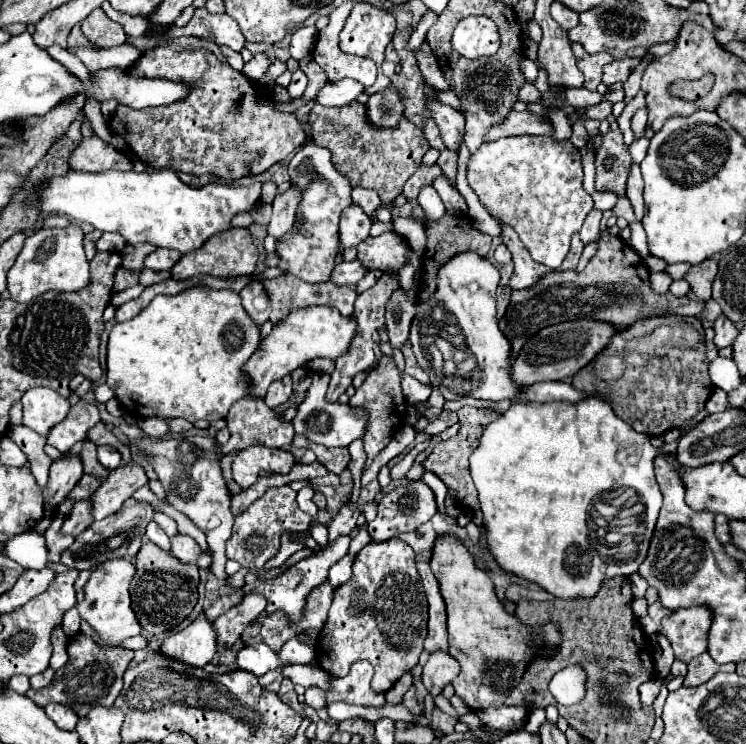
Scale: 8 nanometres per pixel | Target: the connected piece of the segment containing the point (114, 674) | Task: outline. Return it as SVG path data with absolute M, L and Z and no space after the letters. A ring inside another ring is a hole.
M80 634L74 638L76 642L68 644L68 662L56 670L56 676L50 686L42 690L30 690L28 698L32 698L38 706L46 706L50 702L64 704L72 708L78 718L86 718L94 706L112 706L116 696L122 690L122 674L128 668L134 652L126 648L100 648L92 638Z

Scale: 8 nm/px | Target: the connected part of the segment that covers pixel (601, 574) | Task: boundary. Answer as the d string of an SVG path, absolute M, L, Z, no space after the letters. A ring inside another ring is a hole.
M584 398L584 402L514 402L498 420L494 420L482 434L478 448L472 452L470 456L470 476L474 480L474 486L478 490L478 498L480 498L480 508L484 514L484 528L488 532L488 546L490 552L494 554L496 562L506 570L512 572L520 578L532 580L536 584L540 584L544 590L548 590L554 596L560 598L576 598L576 596L594 596L602 584L602 580L612 578L612 576L630 576L634 572L638 572L638 566L644 562L646 552L648 552L648 544L654 532L654 524L662 506L662 494L658 488L658 482L654 478L654 456L658 454L658 450L650 444L650 436L648 434L640 434L636 430L632 430L632 426L628 426L626 422L622 422L620 418L616 418L614 410L610 408L608 402L600 400L600 398ZM618 488L632 488L636 490L640 502L644 504L644 514L640 518L642 524L628 526L624 528L624 536L620 542L616 544L608 544L606 540L592 540L590 536L590 526L588 526L588 506L592 506L594 498L600 498L600 494L608 492L608 490L618 490Z

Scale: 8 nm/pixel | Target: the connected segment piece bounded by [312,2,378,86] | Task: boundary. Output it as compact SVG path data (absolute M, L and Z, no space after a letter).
M344 2L330 12L330 24L318 32L312 58L320 64L330 82L336 82L340 78L354 78L364 86L372 86L378 74L376 62L364 56L342 54L340 50L340 30L344 28L352 6L354 2Z

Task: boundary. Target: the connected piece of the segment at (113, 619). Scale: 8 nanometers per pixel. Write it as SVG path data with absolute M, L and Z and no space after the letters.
M114 558L108 562L102 562L92 570L90 580L84 586L84 602L78 604L80 618L86 620L108 646L116 646L120 640L128 636L142 634L140 622L136 622L136 614L132 610L132 598L130 598L130 580L136 574L136 566L130 558Z

